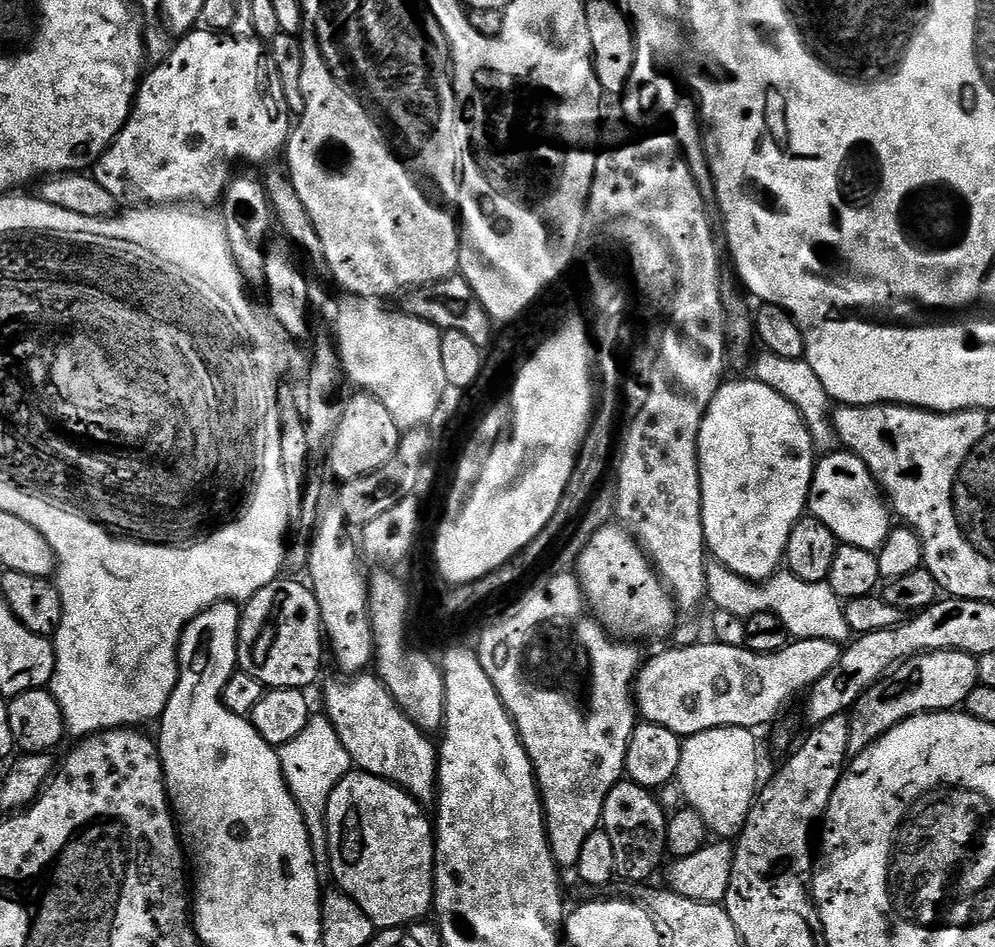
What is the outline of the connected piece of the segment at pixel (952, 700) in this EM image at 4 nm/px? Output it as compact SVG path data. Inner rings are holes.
M922 652L903 661L887 678L878 681L850 713L849 753L860 753L894 726L922 712L959 709L978 683L977 657L969 652Z

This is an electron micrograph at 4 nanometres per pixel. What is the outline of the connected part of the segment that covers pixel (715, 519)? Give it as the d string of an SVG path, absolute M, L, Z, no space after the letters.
M755 378L731 380L729 379L721 384L720 389L714 394L714 398L702 418L702 426L698 434L704 540L708 544L708 551L714 557L715 563L724 564L731 572L747 580L767 582L777 572L781 571L782 565L785 563L784 555L788 550L788 543L790 542L790 532L794 530L794 526L800 521L801 516L805 515L808 507L810 486L812 485L812 475L816 469L816 461L818 459L818 449L812 443L812 435L806 421L800 417L798 410L794 410L794 406L790 406L790 402L786 402L786 398L782 398L782 394L778 394L778 390L758 382Z

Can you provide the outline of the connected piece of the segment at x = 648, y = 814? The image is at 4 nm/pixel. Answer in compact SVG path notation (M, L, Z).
M629 780L619 781L604 803L602 828L613 843L615 872L619 879L640 884L650 877L667 853L667 813L659 799L646 788Z

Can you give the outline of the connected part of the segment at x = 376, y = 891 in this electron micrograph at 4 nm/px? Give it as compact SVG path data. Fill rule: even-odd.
M353 770L342 778L342 782L338 782L338 786L334 786L334 794L330 794L330 806L328 807L328 853L330 854L330 862L332 863L331 879L338 885L340 891L344 892L350 898L354 898L354 902L358 902L358 906L362 906L362 910L366 910L366 914L370 918L370 922L374 922L377 929L385 928L403 928L406 924L414 924L425 919L424 916L433 911L434 908L434 877L436 874L436 842L434 839L434 824L431 819L424 817L426 812L425 805L415 800L406 789L400 788L396 784L392 784L388 780L378 778L369 772Z

